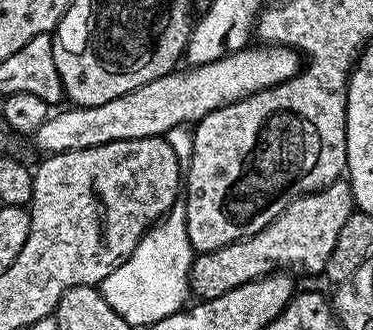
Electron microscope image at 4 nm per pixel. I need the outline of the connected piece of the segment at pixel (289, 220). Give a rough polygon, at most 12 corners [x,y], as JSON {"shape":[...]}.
{"shape":[[348,181],[255,236],[198,253],[197,300],[293,270],[320,275],[354,213]]}

